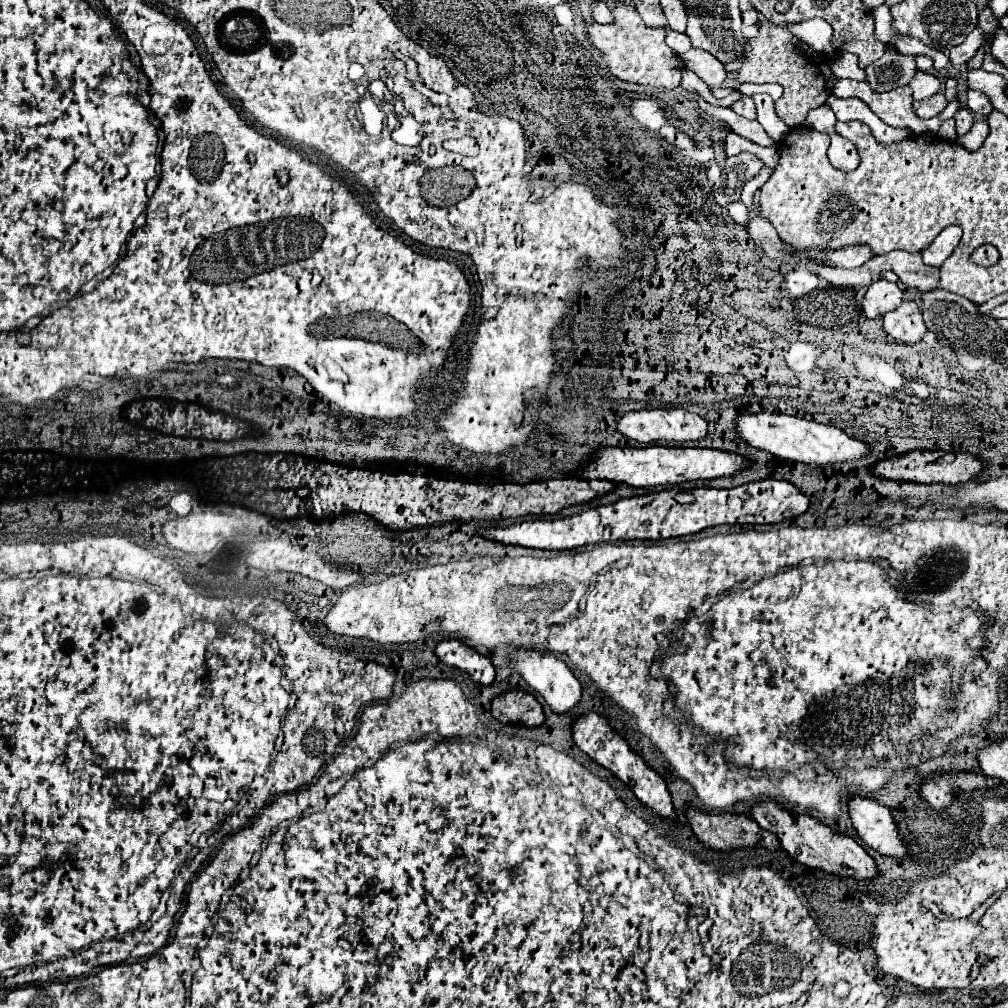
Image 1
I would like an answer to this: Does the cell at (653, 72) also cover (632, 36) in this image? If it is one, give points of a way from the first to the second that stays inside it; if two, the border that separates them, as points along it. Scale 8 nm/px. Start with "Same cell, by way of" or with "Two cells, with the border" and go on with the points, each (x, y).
Same cell, by way of (655, 72)

